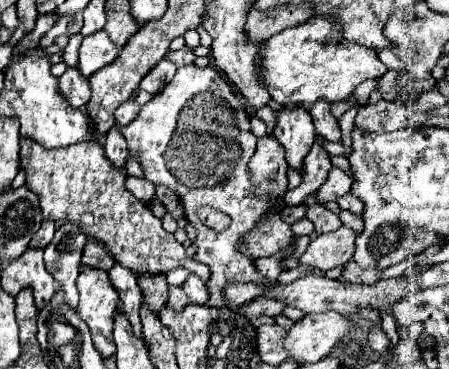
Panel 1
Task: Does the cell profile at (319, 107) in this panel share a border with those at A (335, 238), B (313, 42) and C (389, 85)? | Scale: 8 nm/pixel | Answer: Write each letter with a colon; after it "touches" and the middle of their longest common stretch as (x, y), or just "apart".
A: apart
B: touches (319, 99)
C: apart

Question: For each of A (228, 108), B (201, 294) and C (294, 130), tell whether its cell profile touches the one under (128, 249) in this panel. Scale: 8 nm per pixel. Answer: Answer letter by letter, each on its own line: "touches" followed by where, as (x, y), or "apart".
A: touches (204, 265)
B: touches (198, 276)
C: apart

